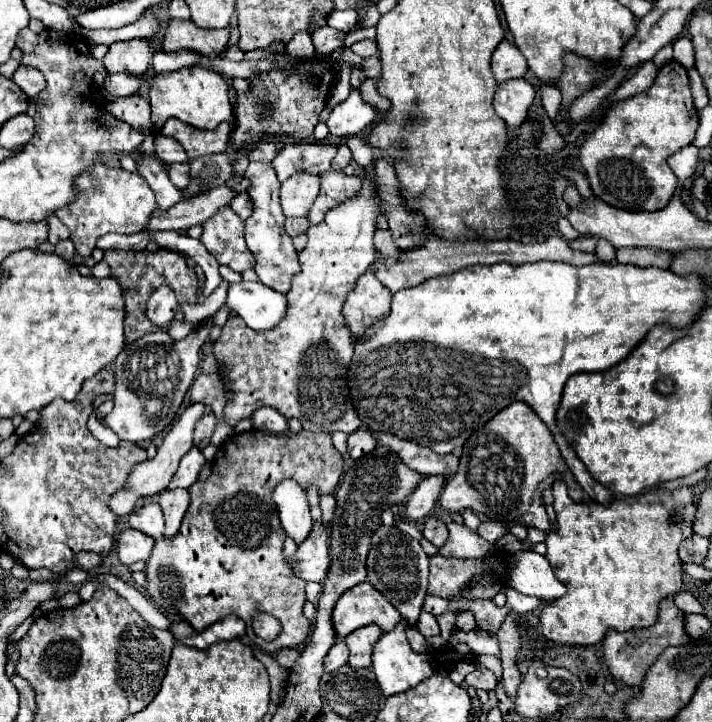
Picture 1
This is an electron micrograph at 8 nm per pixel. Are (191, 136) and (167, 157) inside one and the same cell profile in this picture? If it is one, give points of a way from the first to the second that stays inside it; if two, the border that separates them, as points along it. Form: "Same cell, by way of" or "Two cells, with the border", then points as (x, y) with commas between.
Two cells, with the border (159, 133), (162, 136), (165, 135), (165, 137), (176, 139), (187, 152), (190, 160)

